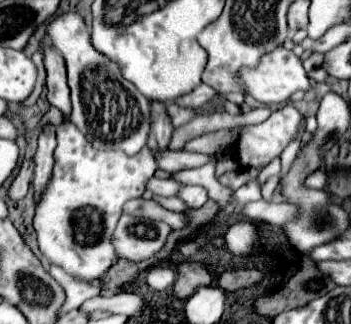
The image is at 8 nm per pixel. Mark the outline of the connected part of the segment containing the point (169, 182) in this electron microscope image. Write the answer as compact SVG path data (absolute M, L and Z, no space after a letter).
M151 178L147 182L147 190L151 190L155 196L177 196L181 192L181 188L185 188L185 184L173 180L173 178L167 178L167 180L161 180L161 178Z

